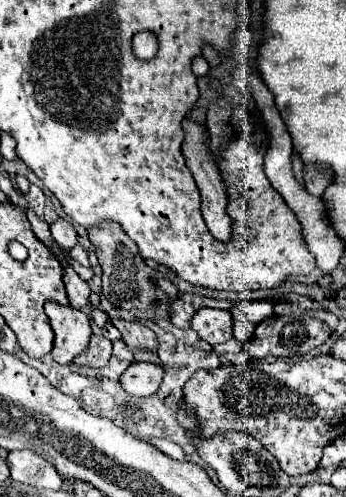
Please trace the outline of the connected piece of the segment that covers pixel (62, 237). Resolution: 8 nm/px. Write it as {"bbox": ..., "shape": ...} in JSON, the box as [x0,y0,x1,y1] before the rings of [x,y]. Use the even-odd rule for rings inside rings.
{"bbox":[51,219,77,251],"shape":[[[59,219],[59,221],[55,221],[53,225],[51,225],[51,235],[53,235],[53,239],[65,249],[65,251],[71,251],[73,249],[73,245],[77,243],[77,233],[75,233],[75,229],[67,223],[67,221],[63,221],[63,219]]]}

